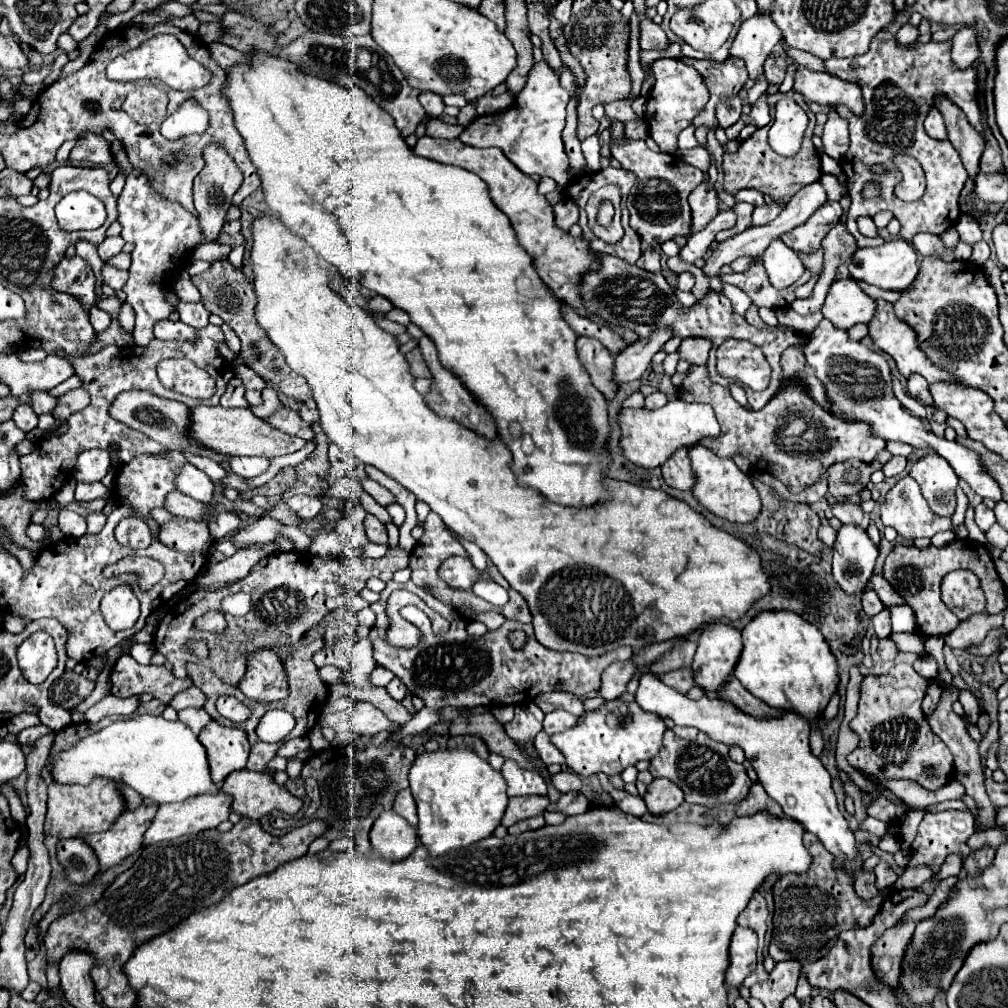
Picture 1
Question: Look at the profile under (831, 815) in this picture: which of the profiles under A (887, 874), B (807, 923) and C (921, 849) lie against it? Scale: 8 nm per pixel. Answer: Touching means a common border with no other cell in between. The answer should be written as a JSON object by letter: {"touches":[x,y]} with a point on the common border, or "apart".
{"A":"apart","B":{"touches":[825,847]},"C":"apart"}

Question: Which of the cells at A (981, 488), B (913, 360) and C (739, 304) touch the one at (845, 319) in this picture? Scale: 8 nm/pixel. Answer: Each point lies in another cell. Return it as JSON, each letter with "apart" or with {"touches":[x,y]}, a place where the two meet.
{"A":{"touches":[835,326]},"B":{"touches":[874,313]},"C":"apart"}

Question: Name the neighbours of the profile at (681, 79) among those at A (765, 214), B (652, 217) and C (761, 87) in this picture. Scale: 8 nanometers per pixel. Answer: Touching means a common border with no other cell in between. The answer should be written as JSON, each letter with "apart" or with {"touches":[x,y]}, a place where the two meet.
{"A":"apart","B":{"touches":[667,152]},"C":"apart"}

